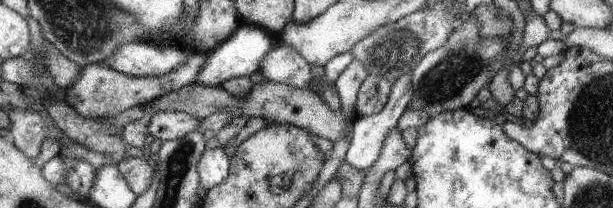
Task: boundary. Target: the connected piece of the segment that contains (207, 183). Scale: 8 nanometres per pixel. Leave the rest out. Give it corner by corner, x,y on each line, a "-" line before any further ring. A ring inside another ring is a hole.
223,146
214,149
206,148
202,157
198,159
197,170
201,185
207,190
218,185
218,182
226,181
230,173
231,161
224,150

